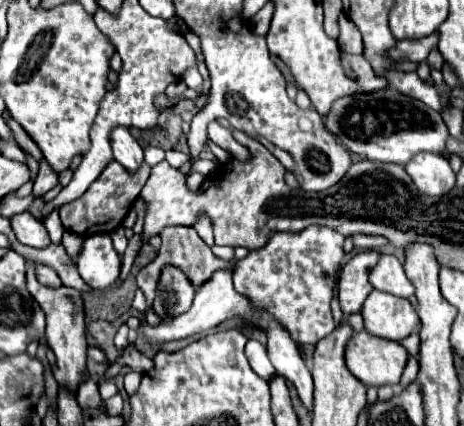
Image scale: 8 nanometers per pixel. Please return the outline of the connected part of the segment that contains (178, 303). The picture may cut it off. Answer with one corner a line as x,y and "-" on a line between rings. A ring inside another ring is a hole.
166,266
160,276
156,300
152,304
152,310
162,318
174,318
176,314
186,312
192,306
194,298
194,286
190,280
174,266

